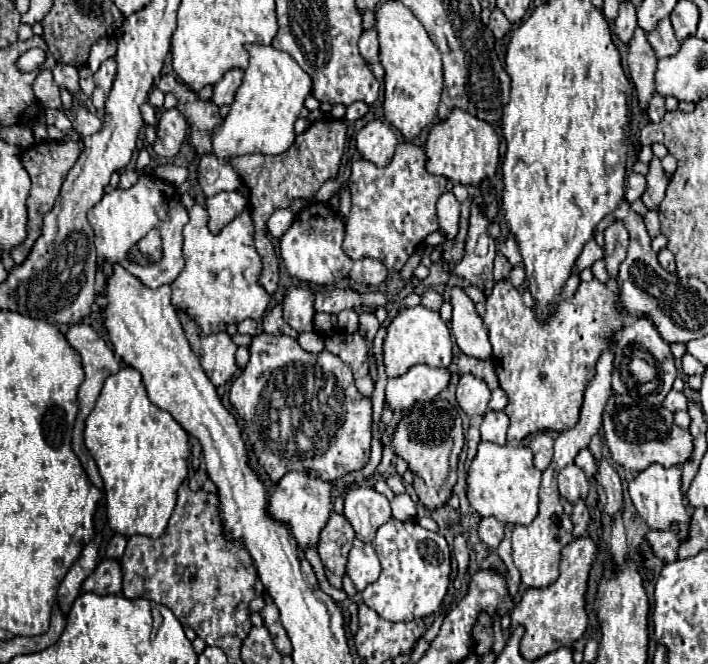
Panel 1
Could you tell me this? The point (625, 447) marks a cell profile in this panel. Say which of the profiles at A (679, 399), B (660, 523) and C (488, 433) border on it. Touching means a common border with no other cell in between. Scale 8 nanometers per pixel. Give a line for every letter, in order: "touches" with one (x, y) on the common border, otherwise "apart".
A: touches (667, 409)
B: touches (658, 463)
C: apart

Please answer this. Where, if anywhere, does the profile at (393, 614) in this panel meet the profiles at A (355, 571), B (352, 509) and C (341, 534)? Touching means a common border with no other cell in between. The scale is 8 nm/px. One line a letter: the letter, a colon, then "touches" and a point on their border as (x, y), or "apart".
A: touches (379, 564)
B: touches (378, 528)
C: apart

